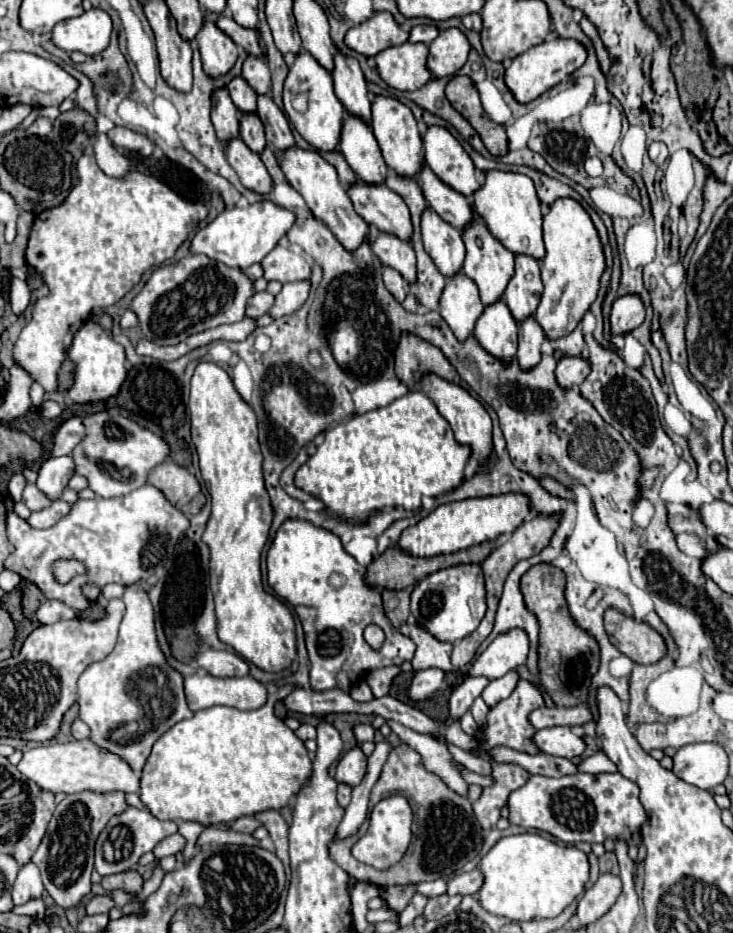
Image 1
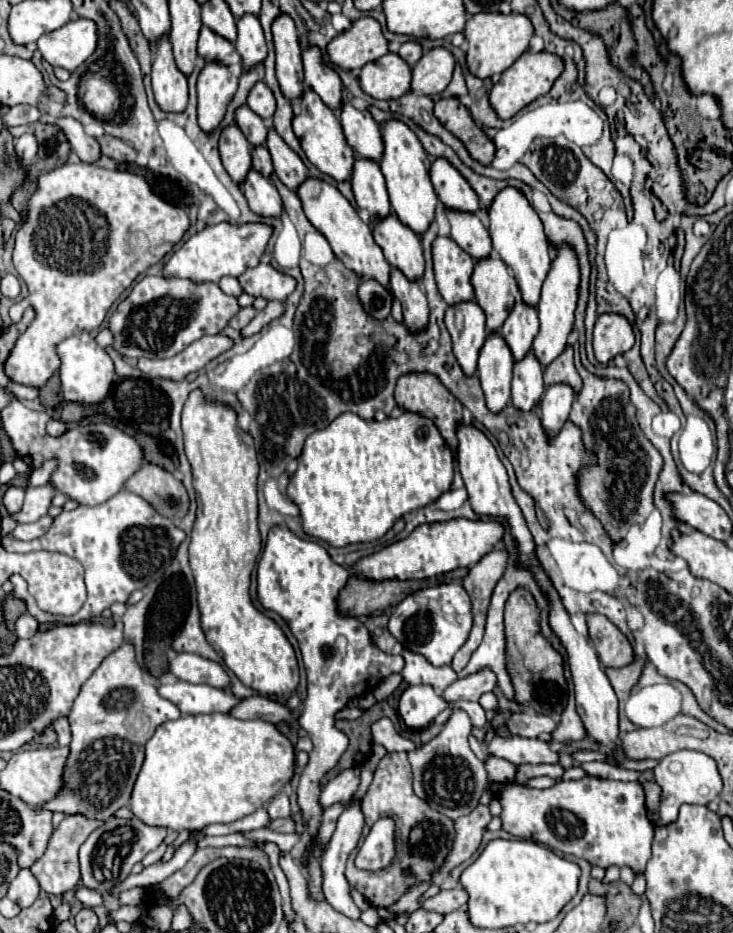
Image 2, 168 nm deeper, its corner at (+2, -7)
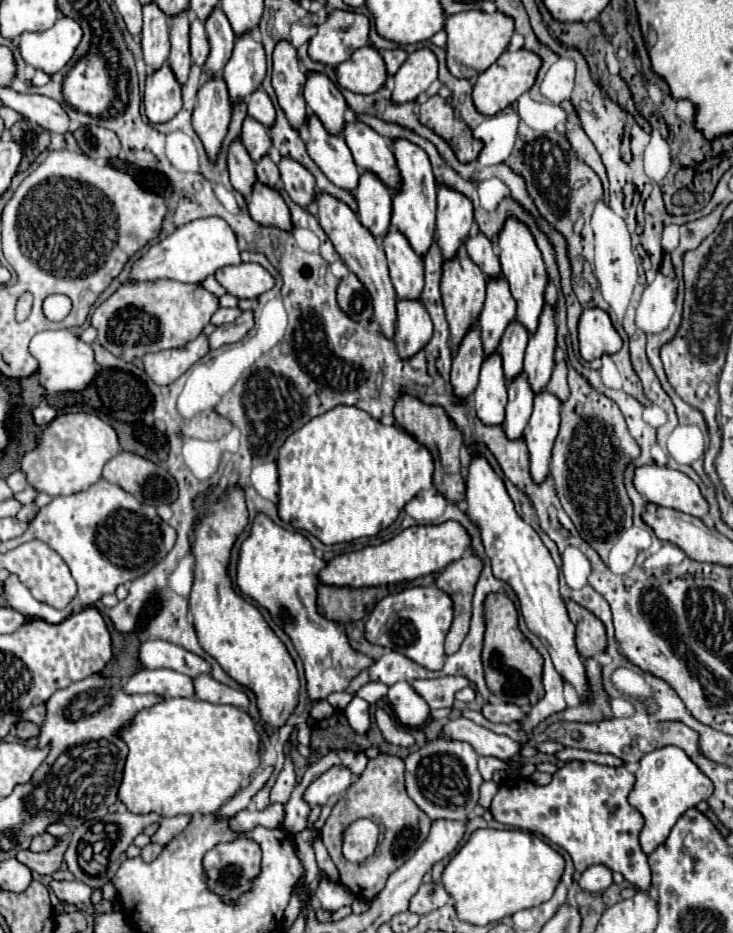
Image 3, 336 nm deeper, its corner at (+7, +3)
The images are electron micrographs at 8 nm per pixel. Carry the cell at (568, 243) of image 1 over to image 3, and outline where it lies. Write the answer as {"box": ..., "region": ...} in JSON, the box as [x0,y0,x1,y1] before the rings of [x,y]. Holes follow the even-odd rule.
{"box":[524,302,556,392],"region":[[[546,302],[536,332],[528,340],[524,356],[524,372],[528,374],[534,392],[546,388],[552,368],[554,368],[554,348],[556,348],[556,310]]]}

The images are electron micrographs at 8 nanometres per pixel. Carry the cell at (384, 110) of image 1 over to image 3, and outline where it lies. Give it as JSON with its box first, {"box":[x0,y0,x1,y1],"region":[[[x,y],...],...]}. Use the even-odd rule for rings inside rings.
{"box":[392,138,436,254],"region":[[[394,138],[392,140],[392,150],[394,150],[394,160],[402,178],[402,190],[398,194],[392,192],[392,226],[400,230],[410,246],[418,254],[426,254],[426,250],[432,244],[434,238],[434,222],[436,222],[436,178],[432,174],[430,160],[426,152],[412,144],[406,138]]]}

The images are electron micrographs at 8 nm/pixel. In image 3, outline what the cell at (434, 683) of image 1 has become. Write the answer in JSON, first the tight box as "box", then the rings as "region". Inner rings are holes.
{"box":[388,682,430,728],"region":[[[396,682],[390,686],[388,702],[396,720],[410,728],[422,726],[430,714],[430,706],[426,706],[426,700],[410,686],[410,682]]]}

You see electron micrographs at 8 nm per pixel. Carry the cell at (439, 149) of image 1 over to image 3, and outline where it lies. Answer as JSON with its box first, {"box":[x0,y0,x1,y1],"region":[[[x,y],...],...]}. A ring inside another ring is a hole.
{"box":[436,184,474,258],"region":[[[438,184],[438,218],[436,238],[444,258],[452,258],[470,234],[474,216],[472,202],[462,192]]]}

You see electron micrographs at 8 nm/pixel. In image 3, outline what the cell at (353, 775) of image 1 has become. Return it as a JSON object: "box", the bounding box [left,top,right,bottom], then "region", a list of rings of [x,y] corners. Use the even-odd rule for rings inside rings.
{"box":[304,766,352,806],"region":[[[332,766],[328,772],[324,772],[320,778],[316,778],[306,794],[304,800],[310,806],[324,806],[332,796],[340,796],[350,786],[352,772],[344,766]]]}

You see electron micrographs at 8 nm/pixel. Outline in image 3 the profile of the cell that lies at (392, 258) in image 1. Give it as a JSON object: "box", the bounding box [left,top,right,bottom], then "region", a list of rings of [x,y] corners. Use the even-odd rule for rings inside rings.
{"box":[396,300,432,358],"region":[[[398,300],[396,346],[400,358],[414,356],[432,336],[432,320],[420,300]]]}

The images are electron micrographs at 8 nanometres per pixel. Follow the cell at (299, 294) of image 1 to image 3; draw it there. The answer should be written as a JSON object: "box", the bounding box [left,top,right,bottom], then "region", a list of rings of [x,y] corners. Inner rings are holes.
{"box":[210,310,254,348],"region":[[[246,310],[234,322],[218,326],[210,334],[210,348],[220,348],[224,344],[232,344],[232,342],[242,340],[246,336],[246,332],[252,328],[252,318],[254,318],[254,312]]]}

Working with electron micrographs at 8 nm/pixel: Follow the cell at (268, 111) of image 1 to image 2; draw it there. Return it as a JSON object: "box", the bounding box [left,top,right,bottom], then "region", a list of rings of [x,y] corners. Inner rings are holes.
{"box":[267,128,309,192],"region":[[[273,128],[269,130],[267,148],[269,148],[269,152],[271,152],[277,178],[279,178],[289,190],[295,192],[295,190],[309,178],[307,166],[305,166],[305,164],[301,162],[301,158],[279,138],[279,134],[277,134]]]}

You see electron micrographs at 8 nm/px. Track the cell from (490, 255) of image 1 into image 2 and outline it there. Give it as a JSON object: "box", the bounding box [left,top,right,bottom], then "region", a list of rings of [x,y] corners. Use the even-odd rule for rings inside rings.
{"box":[471,258,521,334],"region":[[[487,258],[475,264],[471,282],[475,284],[475,300],[487,316],[487,330],[497,334],[515,306],[517,296],[521,296],[513,272],[509,272],[503,260]]]}

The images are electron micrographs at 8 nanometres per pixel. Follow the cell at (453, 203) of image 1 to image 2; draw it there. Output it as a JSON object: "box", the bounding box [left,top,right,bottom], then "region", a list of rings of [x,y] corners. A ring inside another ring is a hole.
{"box":[445,208,491,260],"region":[[[445,208],[445,214],[447,214],[447,220],[451,224],[451,238],[473,258],[473,260],[485,260],[491,256],[491,236],[487,232],[487,228],[483,226],[483,222],[475,216],[475,214],[467,214],[467,212],[447,212]]]}

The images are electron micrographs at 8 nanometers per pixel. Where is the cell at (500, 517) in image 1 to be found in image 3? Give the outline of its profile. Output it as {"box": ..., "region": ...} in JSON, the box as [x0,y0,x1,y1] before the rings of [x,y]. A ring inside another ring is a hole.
{"box":[320,520,470,588],"region":[[[448,520],[442,524],[410,526],[388,542],[382,542],[378,546],[366,546],[362,550],[332,558],[320,572],[320,582],[332,586],[360,588],[360,586],[382,586],[414,580],[430,572],[442,572],[450,562],[460,560],[468,552],[470,552],[470,534],[456,520]]]}

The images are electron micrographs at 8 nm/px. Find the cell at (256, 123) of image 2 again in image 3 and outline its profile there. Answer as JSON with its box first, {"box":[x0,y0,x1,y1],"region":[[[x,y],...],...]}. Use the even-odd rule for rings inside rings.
{"box":[240,116,270,162],"region":[[[246,116],[244,118],[244,124],[242,124],[242,134],[240,134],[250,158],[256,162],[260,160],[264,154],[268,154],[268,148],[270,148],[270,134],[268,134],[268,128],[262,126],[260,122],[254,122],[254,118]]]}

